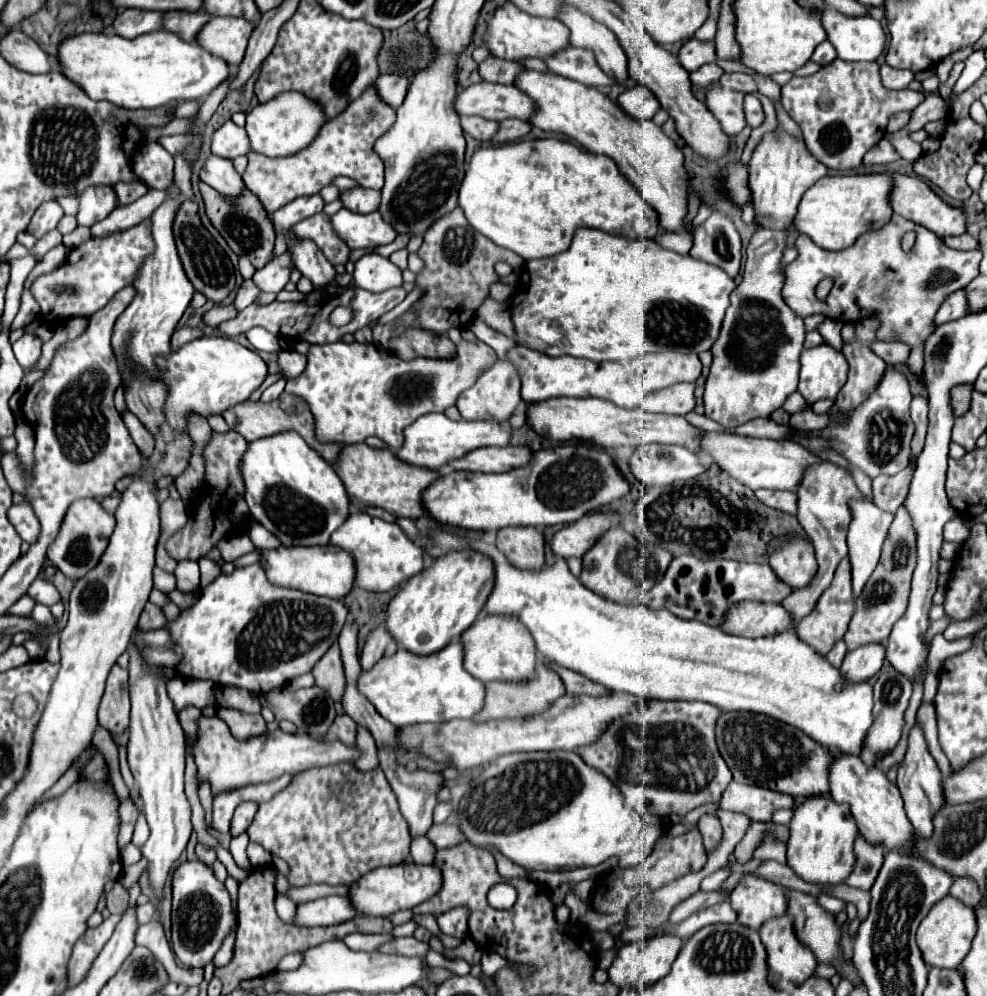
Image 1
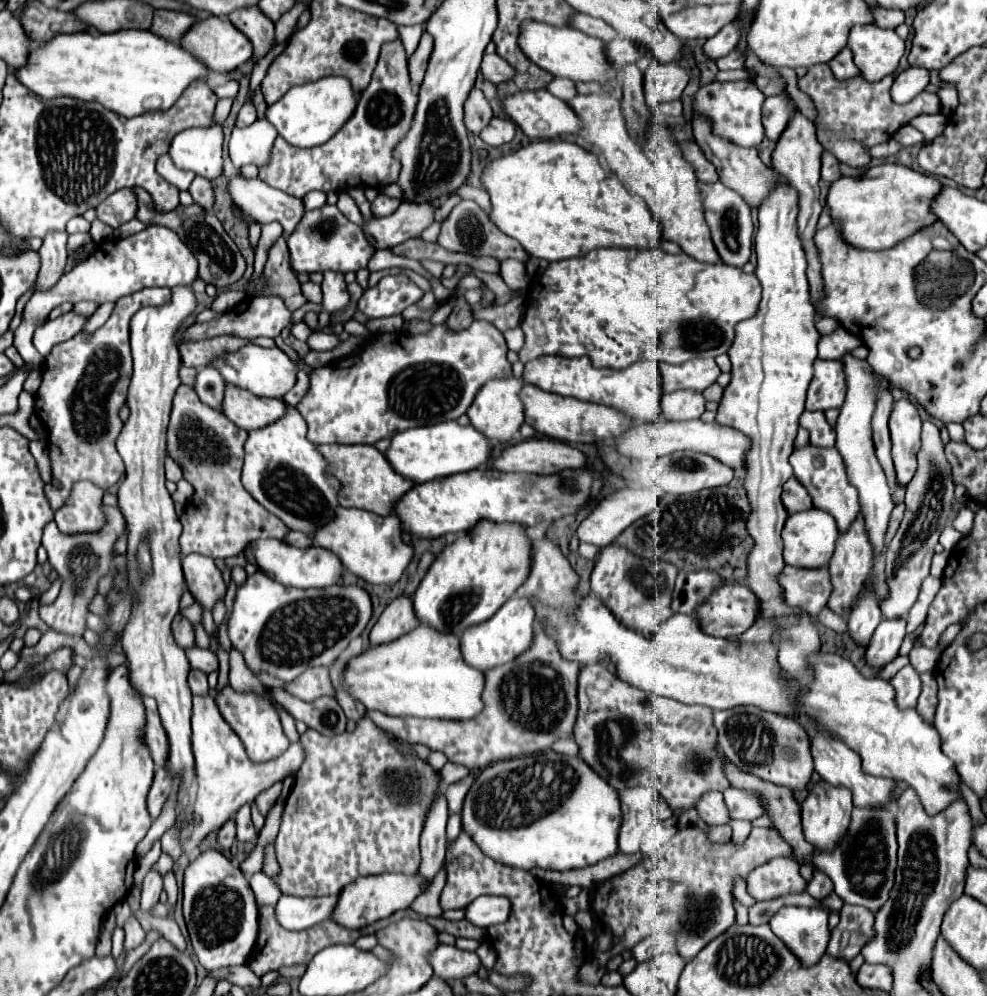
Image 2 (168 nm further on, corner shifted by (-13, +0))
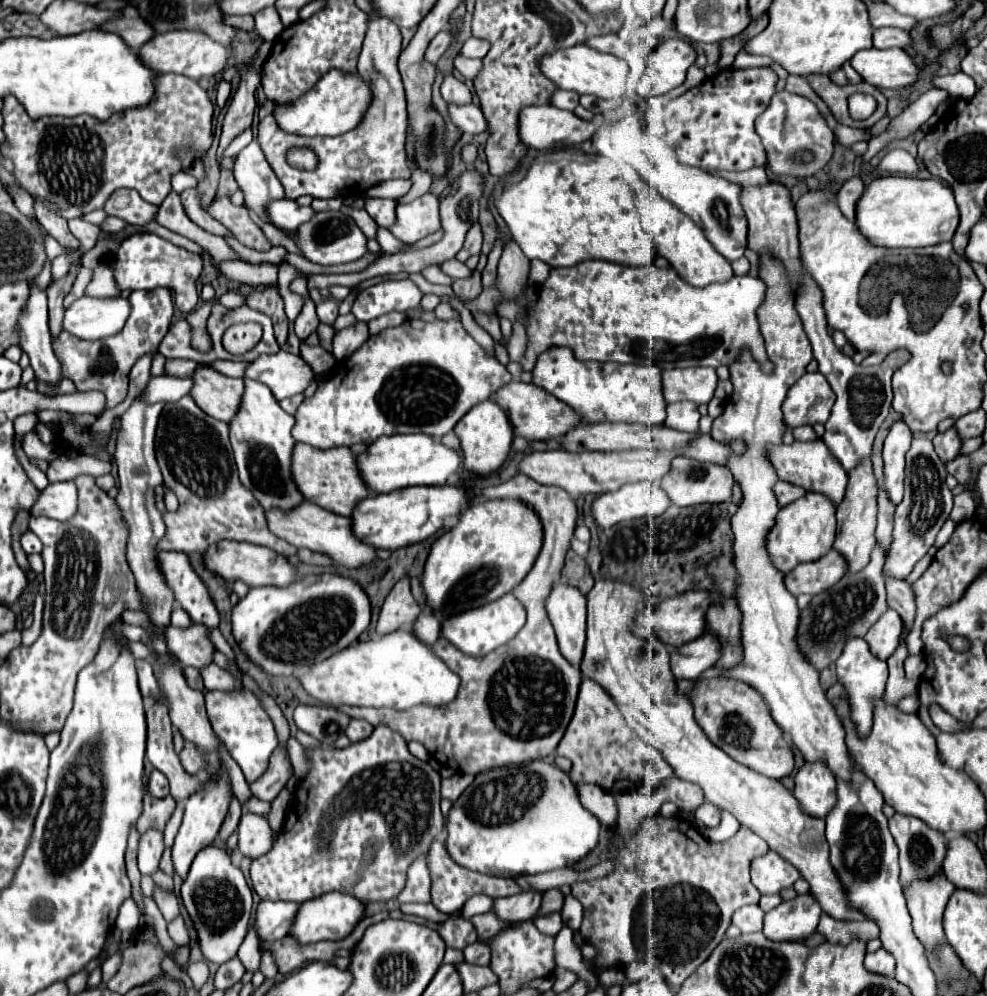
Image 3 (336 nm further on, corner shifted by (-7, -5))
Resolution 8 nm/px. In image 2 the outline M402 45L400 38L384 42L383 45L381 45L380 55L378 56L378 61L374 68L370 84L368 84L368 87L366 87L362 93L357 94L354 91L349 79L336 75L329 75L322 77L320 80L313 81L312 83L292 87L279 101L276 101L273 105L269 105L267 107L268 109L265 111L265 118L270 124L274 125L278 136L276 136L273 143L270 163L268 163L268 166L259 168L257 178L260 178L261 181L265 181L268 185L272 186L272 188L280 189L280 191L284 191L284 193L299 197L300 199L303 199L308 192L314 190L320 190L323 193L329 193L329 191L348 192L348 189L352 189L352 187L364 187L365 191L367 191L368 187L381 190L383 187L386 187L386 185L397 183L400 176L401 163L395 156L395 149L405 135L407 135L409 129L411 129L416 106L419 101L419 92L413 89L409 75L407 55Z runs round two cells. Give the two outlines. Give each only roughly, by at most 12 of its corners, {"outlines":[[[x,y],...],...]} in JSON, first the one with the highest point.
{"outlines":[[[400,38],[327,143],[276,136],[257,178],[300,199],[397,183],[419,101]],[[329,75],[267,108],[278,136],[323,145],[352,117],[358,94]]]}

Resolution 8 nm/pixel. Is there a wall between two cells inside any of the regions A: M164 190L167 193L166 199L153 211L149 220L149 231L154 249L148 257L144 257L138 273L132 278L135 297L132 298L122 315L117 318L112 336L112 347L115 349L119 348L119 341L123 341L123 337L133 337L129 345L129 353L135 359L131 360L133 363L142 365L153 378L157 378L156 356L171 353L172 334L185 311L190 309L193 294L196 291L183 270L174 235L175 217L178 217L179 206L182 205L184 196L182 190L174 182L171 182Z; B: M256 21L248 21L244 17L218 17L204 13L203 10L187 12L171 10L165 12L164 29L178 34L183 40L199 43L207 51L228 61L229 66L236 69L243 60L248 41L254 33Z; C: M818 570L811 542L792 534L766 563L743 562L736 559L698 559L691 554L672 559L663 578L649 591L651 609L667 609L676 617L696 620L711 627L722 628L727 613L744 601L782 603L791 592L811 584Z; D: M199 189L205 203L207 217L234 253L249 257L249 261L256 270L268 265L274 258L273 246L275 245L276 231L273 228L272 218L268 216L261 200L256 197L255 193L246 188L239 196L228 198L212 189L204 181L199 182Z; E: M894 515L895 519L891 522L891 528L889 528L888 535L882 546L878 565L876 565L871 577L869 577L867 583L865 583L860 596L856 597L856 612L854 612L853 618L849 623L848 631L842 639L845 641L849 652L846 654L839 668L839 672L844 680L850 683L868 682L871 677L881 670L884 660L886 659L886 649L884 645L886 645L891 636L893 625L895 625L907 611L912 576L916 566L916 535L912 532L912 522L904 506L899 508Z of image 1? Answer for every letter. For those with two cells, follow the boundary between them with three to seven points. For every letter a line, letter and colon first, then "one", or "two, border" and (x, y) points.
A: one
B: two, border (212, 16), (196, 36), (196, 41)
C: two, border (768, 562), (774, 574), (793, 590)
D: one
E: two, border (883, 645), (870, 643), (854, 648), (849, 652)

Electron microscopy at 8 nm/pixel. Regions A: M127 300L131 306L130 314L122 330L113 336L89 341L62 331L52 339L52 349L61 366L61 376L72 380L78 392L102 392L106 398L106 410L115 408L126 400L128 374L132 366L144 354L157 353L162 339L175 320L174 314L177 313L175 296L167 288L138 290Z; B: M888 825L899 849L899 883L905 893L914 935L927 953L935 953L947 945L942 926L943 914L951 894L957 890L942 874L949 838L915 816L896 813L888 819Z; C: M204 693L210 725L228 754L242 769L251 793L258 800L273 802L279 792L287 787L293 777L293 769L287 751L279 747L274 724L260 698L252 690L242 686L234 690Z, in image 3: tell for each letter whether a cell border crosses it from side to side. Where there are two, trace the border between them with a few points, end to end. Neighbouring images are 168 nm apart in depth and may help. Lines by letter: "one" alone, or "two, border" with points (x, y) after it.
A: one
B: two, border (941, 874), (930, 879), (916, 880), (904, 890)
C: two, border (278, 747), (272, 751), (265, 770), (248, 784)

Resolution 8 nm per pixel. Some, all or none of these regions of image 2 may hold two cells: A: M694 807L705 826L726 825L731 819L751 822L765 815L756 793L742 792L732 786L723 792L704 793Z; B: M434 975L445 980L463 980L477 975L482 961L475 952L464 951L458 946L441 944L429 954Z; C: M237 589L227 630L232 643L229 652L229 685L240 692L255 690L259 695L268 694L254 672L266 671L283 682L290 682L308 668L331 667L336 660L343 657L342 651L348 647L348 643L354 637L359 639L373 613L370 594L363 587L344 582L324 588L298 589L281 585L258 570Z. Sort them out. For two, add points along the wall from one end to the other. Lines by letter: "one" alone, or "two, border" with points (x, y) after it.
A: two, border (723, 792), (723, 803), (730, 819)
B: one
C: two, border (232, 646), (242, 655), (244, 663), (253, 672)

